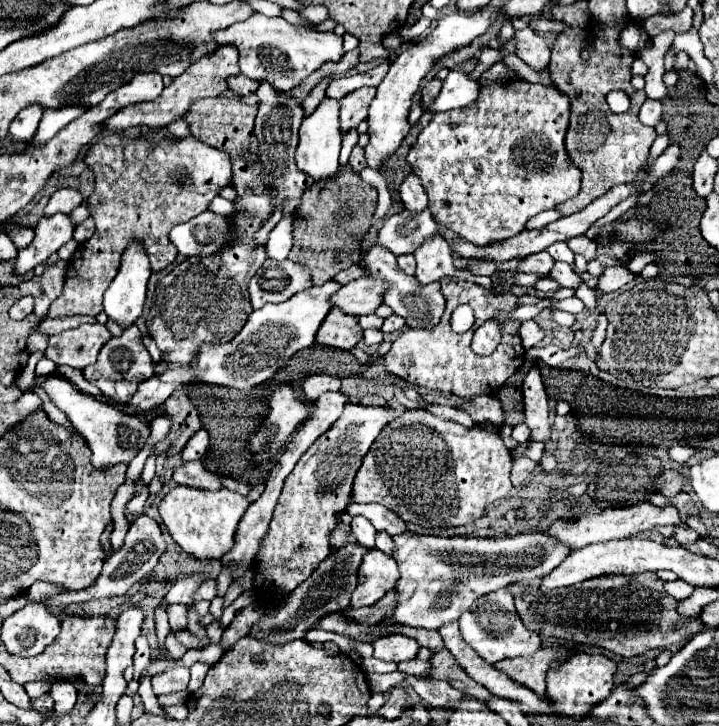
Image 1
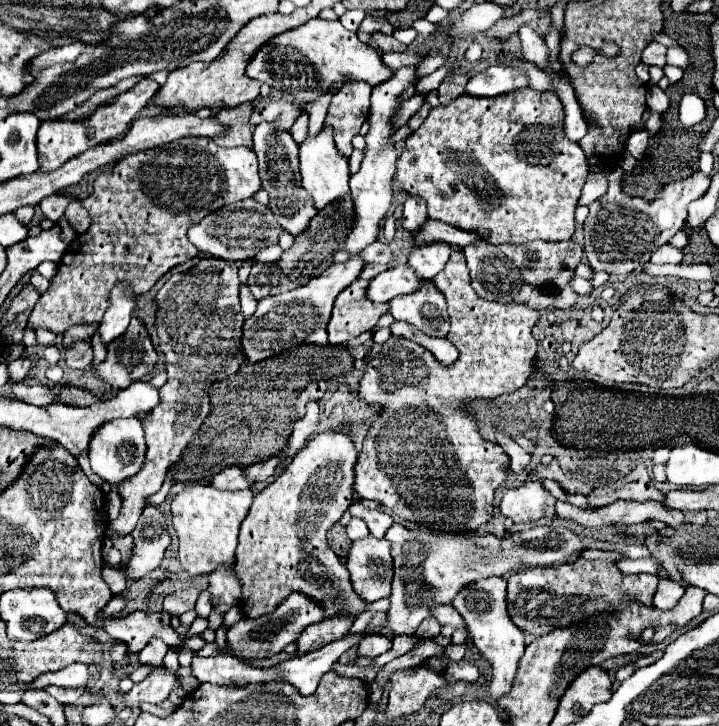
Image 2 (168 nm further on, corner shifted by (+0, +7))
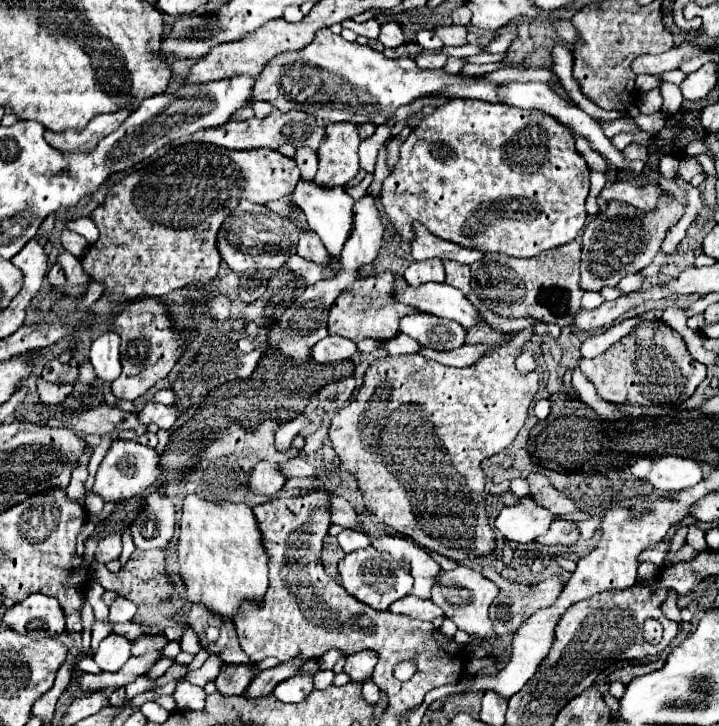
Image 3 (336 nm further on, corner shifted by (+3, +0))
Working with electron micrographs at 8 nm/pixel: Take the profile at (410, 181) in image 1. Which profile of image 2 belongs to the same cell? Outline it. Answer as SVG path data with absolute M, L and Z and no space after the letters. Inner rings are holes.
M409 196L403 206L403 228L409 232L417 232L425 220L427 220L425 202L417 196Z

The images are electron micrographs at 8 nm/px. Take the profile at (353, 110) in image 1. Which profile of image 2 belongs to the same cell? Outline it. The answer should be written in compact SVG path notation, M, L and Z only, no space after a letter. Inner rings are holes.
M345 84L345 88L341 88L329 104L325 124L335 128L335 144L347 158L353 152L351 138L359 134L361 124L369 116L371 90L373 88L369 88L369 84Z

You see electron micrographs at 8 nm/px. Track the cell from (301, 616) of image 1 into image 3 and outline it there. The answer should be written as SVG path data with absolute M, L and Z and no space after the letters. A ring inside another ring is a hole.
M224 665L220 675L216 677L216 691L226 697L242 695L254 675L256 671L252 669L252 665Z

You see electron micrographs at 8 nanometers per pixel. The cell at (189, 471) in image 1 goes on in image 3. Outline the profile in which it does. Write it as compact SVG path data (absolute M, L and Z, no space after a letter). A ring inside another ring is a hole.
M260 461L254 467L254 471L246 473L246 479L250 483L250 489L254 493L262 493L262 495L274 495L286 483L286 477L284 477L280 465L268 463L268 461Z

